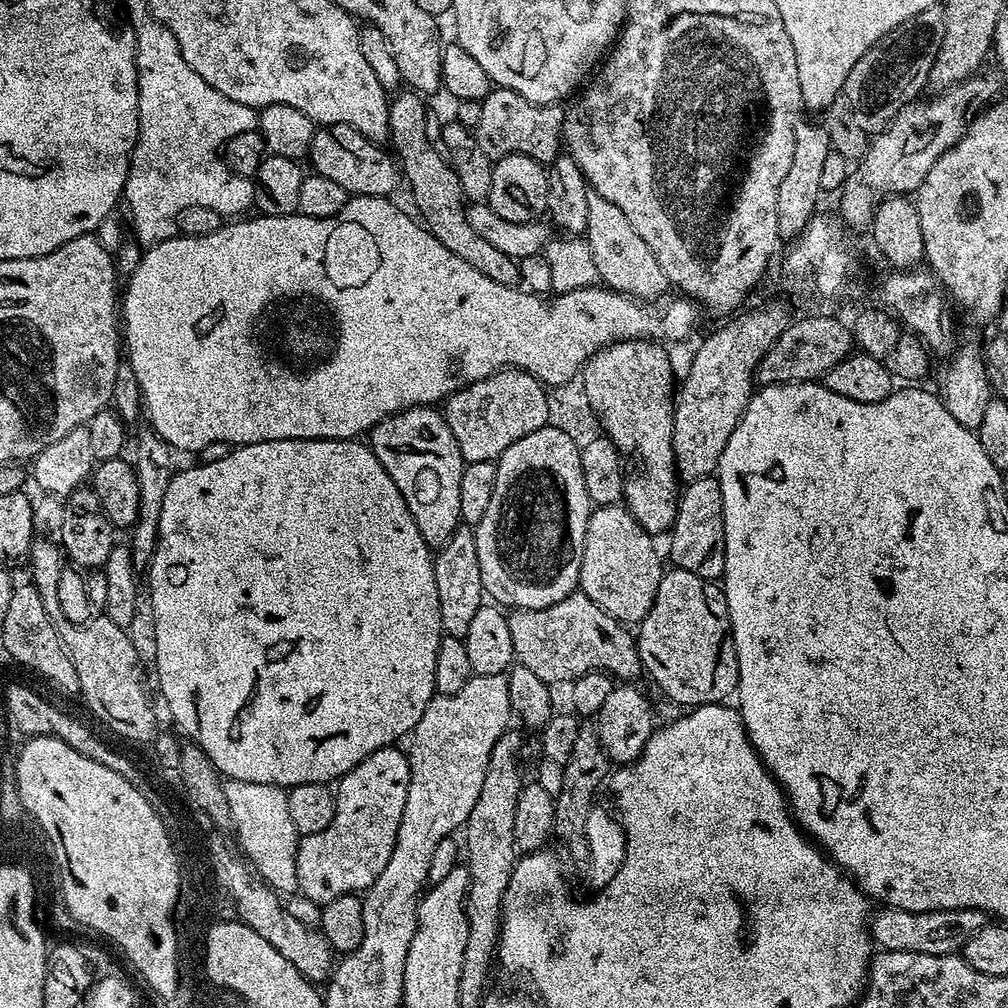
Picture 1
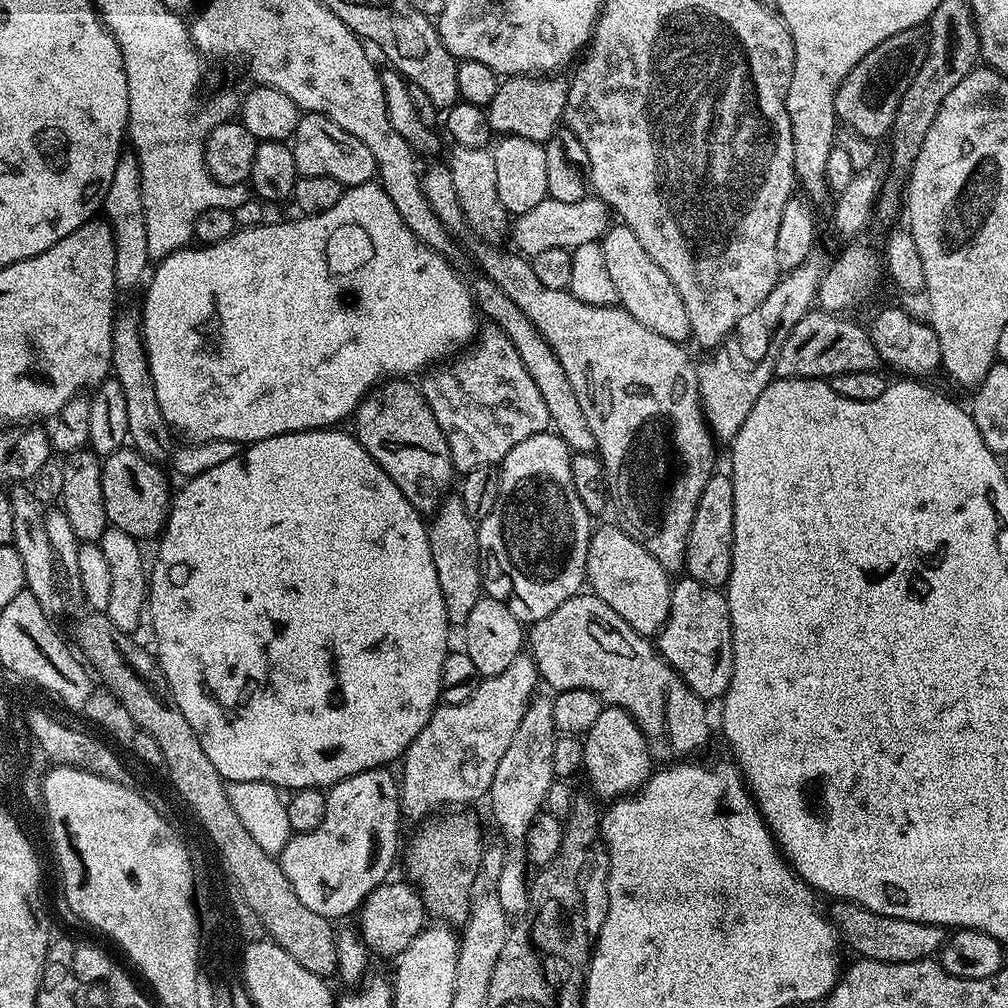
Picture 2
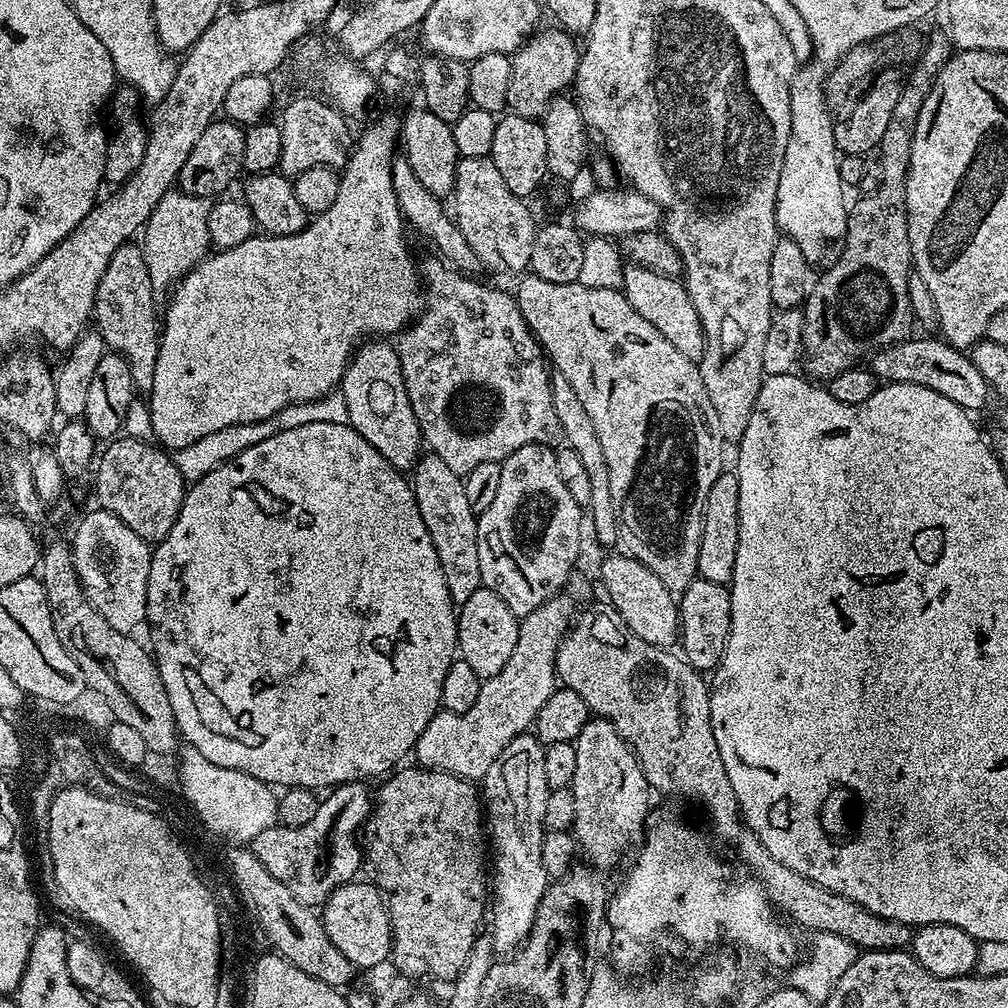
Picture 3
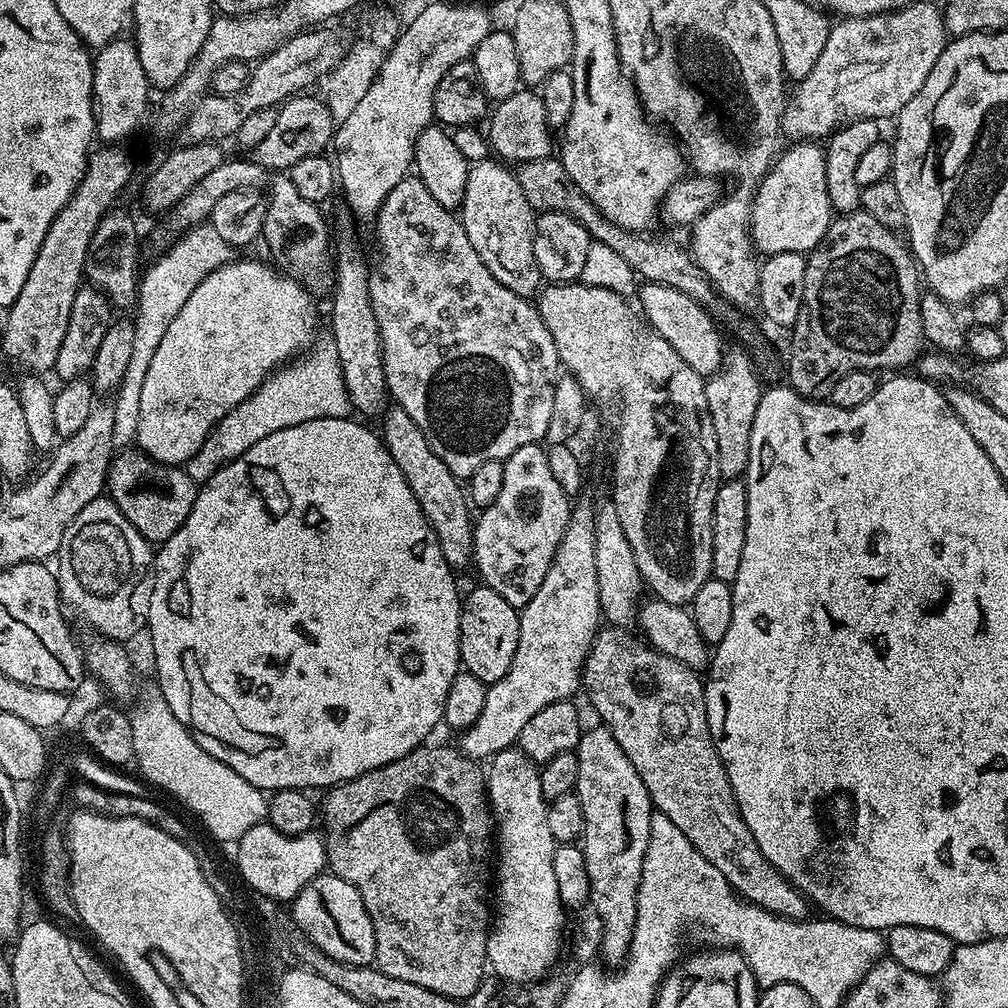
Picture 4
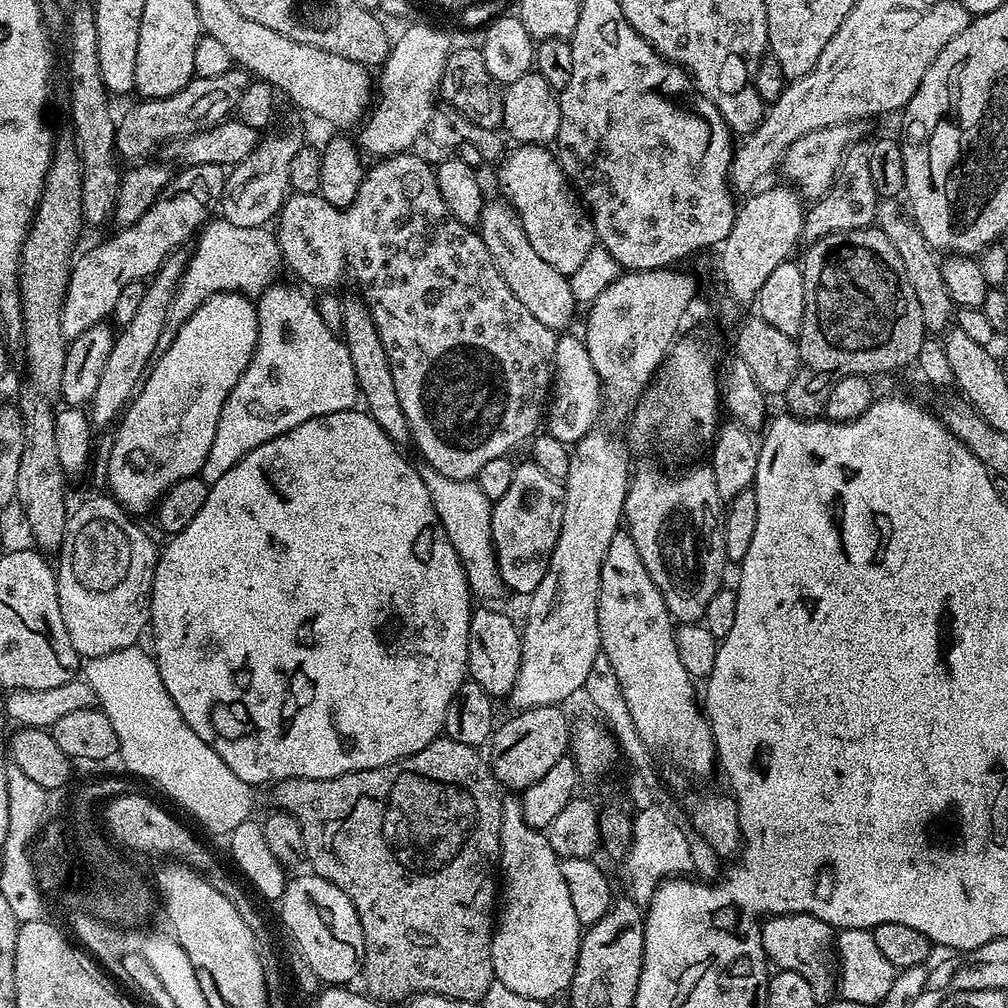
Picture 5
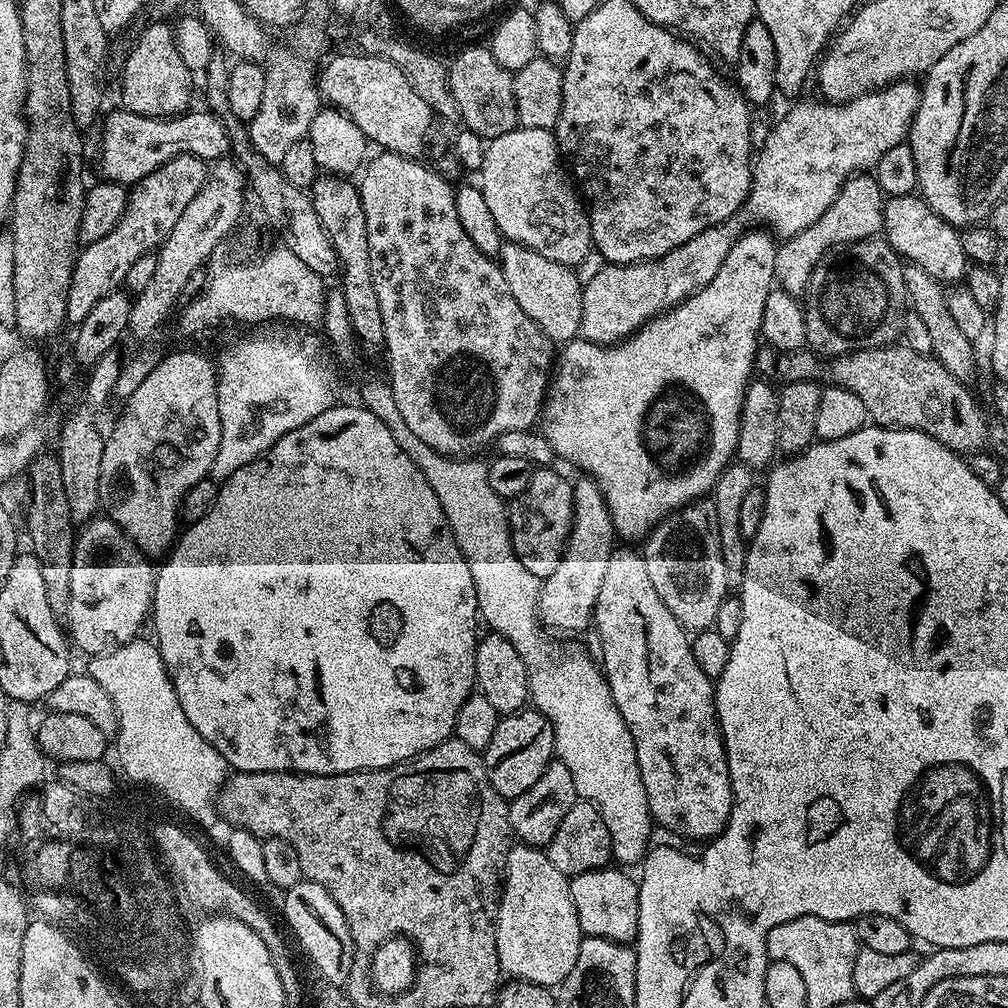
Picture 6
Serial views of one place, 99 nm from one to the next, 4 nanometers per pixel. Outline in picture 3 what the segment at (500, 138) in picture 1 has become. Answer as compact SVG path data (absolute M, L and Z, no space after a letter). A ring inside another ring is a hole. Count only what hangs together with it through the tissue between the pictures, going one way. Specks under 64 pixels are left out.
M551 26L543 32L537 30L511 53L510 59L512 62L512 69L510 70L510 90L508 91L507 107L511 109L515 115L531 116L533 118L543 117L546 106L554 99L554 97L561 95L565 91L564 87L571 85L576 78L576 68L580 64L581 49L576 48L576 44L571 35L565 32L559 26Z

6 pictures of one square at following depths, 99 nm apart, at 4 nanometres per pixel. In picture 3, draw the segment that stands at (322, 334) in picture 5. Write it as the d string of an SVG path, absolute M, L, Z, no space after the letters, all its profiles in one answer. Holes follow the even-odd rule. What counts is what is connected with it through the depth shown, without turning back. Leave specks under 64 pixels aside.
M329 394L320 396L316 400L308 400L304 404L289 404L281 412L265 420L226 426L226 430L217 430L215 434L206 434L206 438L198 438L198 442L194 442L191 446L175 449L174 459L178 466L178 474L182 474L182 478L186 482L201 480L206 478L206 474L210 474L210 470L218 470L218 466L230 462L230 458L242 454L242 450L250 450L250 446L258 446L258 442L270 438L275 432L294 430L294 426L306 426L310 422L347 424L348 411L343 395Z

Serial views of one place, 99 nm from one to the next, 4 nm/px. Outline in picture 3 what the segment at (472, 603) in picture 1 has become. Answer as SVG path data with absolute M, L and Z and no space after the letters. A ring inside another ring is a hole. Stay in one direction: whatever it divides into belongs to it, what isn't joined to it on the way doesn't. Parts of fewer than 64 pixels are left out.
M431 454L421 455L411 469L410 483L422 522L426 522L426 530L430 530L430 542L434 542L434 550L438 550L446 590L450 590L453 605L462 605L466 598L473 596L474 590L482 586L482 565L478 563L478 513L470 510L462 477L450 470L442 458Z

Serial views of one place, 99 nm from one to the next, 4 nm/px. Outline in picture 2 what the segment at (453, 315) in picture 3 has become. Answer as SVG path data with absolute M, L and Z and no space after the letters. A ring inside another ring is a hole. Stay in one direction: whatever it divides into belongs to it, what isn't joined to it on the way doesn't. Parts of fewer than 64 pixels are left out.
M500 324L489 325L479 329L478 339L465 356L458 357L449 368L433 367L429 371L433 372L418 384L448 443L452 467L460 474L478 466L499 465L518 442L550 428L546 402L542 402L542 394L538 394L538 386L534 386L518 350Z

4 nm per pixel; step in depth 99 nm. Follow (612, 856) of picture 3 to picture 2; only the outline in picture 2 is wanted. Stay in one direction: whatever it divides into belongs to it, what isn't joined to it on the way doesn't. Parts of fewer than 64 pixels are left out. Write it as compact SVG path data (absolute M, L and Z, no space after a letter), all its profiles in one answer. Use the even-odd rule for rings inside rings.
M611 706L601 707L598 722L582 737L584 746L583 775L588 775L588 784L604 799L612 802L617 798L635 793L648 781L654 764L648 754L648 744L639 726L632 721L626 710Z

